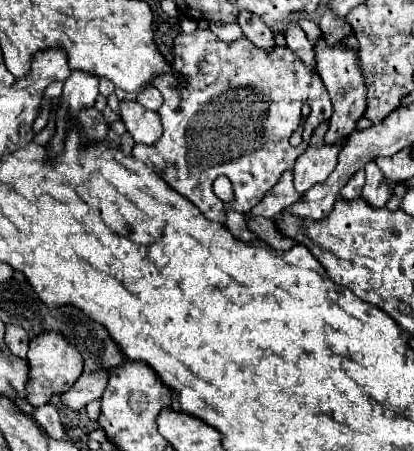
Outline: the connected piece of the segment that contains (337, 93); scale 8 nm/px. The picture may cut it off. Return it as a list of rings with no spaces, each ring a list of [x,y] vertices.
[[[322,40],[316,44],[316,72],[320,74],[334,112],[330,118],[330,130],[326,132],[324,140],[328,146],[340,144],[344,142],[352,132],[356,132],[356,124],[358,120],[364,116],[366,112],[366,86],[364,86],[364,78],[358,70],[358,58],[354,50],[348,50],[344,44],[342,46],[334,46],[334,50],[330,50],[330,46],[322,46]]]

